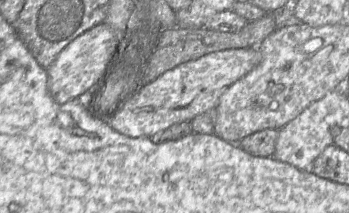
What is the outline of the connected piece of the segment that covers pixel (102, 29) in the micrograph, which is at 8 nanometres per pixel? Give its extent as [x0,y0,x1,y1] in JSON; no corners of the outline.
[46,22,117,104]

